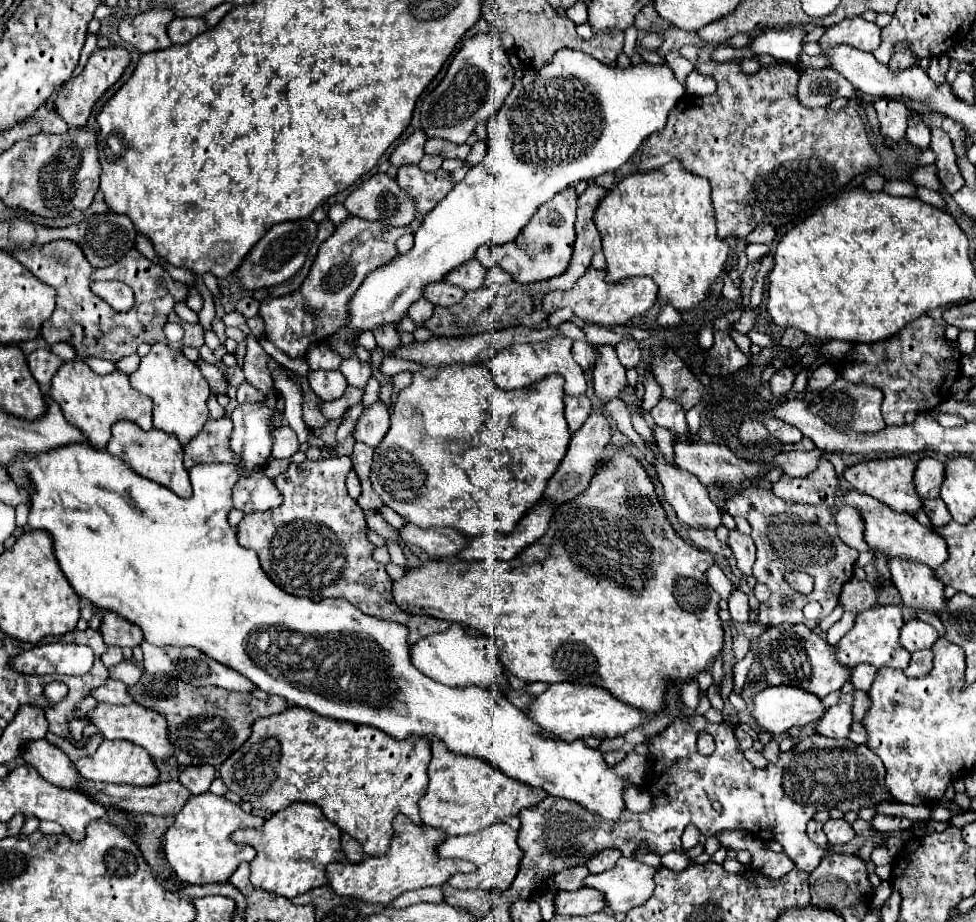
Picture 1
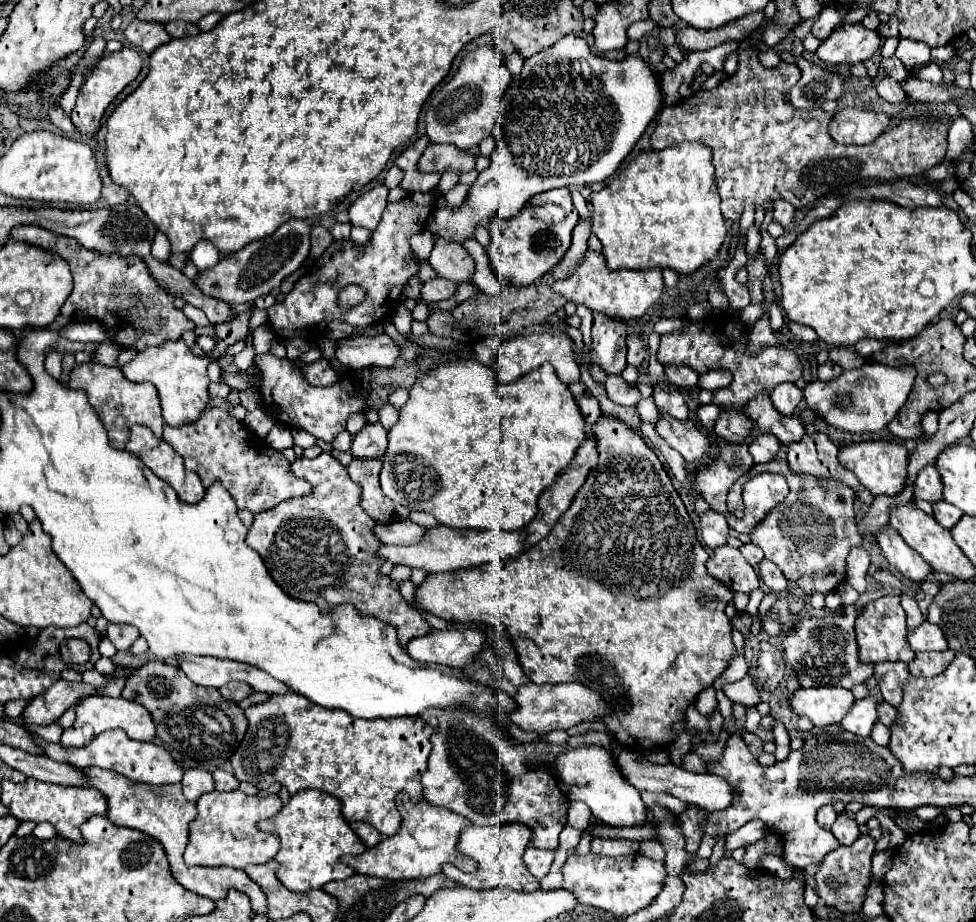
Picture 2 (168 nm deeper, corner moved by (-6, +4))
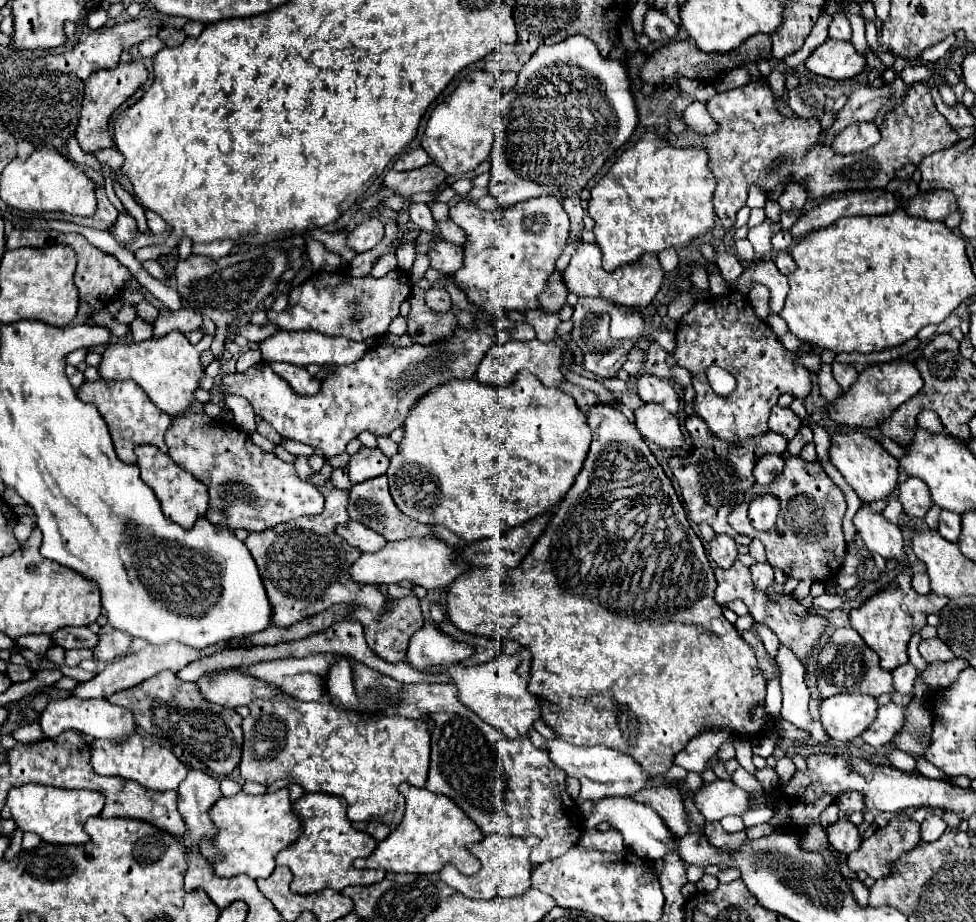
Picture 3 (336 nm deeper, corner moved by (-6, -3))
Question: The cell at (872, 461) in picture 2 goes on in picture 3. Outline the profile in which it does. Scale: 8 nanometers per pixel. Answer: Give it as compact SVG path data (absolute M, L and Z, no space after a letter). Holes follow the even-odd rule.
M862 432L832 434L830 462L838 468L838 472L854 488L858 498L866 504L872 500L886 500L890 492L898 486L898 468L900 468L898 460L890 456L878 440L872 440Z

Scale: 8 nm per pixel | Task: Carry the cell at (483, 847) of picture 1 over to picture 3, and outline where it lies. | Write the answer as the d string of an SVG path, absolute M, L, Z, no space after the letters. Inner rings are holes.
M490 834L484 836L484 840L470 844L468 850L480 860L482 868L474 876L468 878L442 878L450 888L456 892L468 896L468 898L482 898L490 900L494 896L502 898L512 898L520 896L530 888L530 874L532 874L532 864L528 860L532 846L538 844L536 836L520 838L520 836L504 836L504 834Z

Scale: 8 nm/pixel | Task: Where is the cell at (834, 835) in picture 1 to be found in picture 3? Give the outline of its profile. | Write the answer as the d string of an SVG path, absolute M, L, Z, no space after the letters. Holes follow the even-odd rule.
M840 818L834 826L830 826L828 830L828 840L830 840L830 844L836 848L836 852L840 852L840 854L850 854L850 852L854 852L858 846L860 846L860 842L862 842L862 838L860 838L860 834L858 834L858 828L850 822L850 820L846 820L846 818Z

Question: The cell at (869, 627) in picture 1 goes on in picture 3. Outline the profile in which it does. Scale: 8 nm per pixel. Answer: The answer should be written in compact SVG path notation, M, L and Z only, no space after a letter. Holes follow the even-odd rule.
M908 570L898 574L896 584L886 586L882 592L874 594L866 604L860 608L850 610L850 626L864 638L864 642L880 656L880 668L894 670L908 662L908 640L914 632L918 632L926 624L926 616L930 613L938 614L942 606L949 602L948 598L940 598L935 594L921 595L910 586L912 576Z

